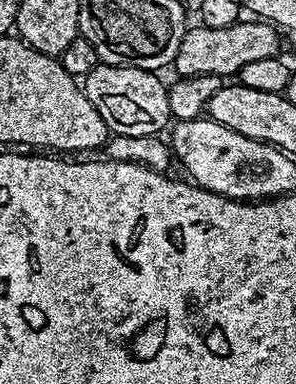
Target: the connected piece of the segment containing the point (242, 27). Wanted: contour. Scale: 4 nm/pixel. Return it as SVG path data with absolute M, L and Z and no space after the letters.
M261 18L246 19L223 28L191 27L180 42L180 50L172 65L173 71L178 71L179 77L211 75L230 78L238 74L248 62L269 56L277 57L280 52L278 51L279 29Z

